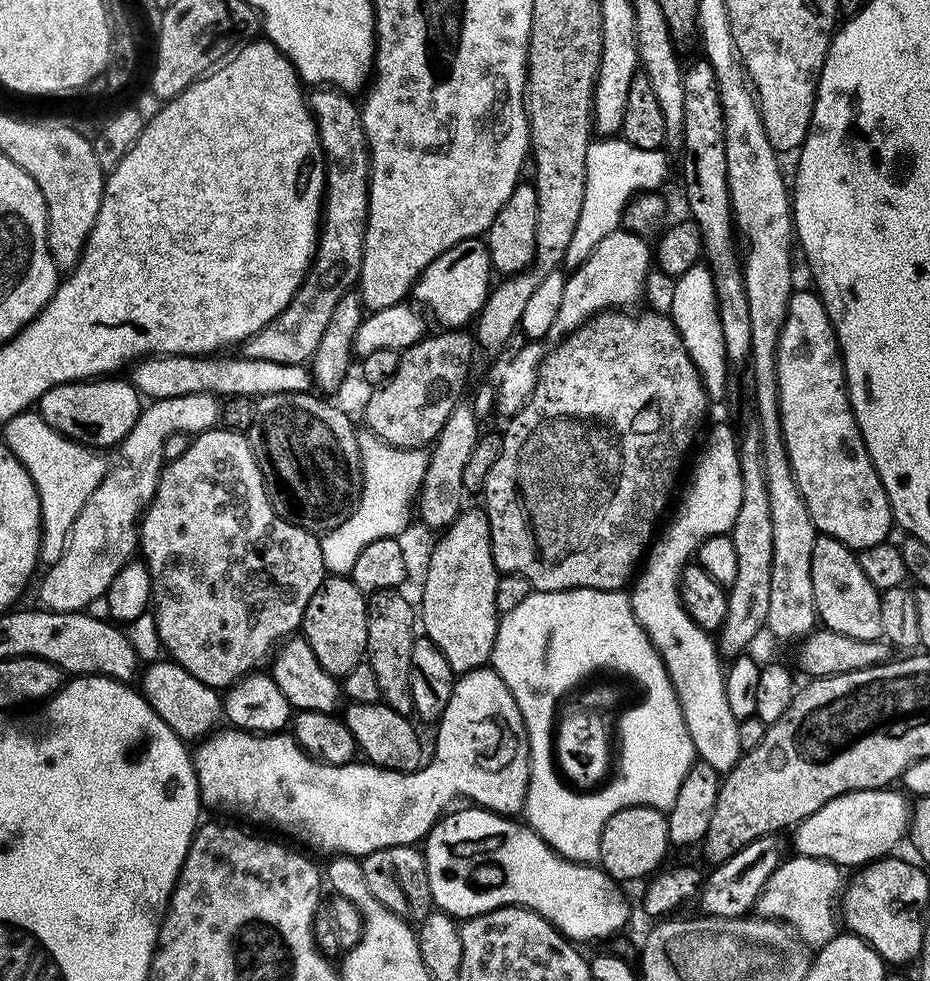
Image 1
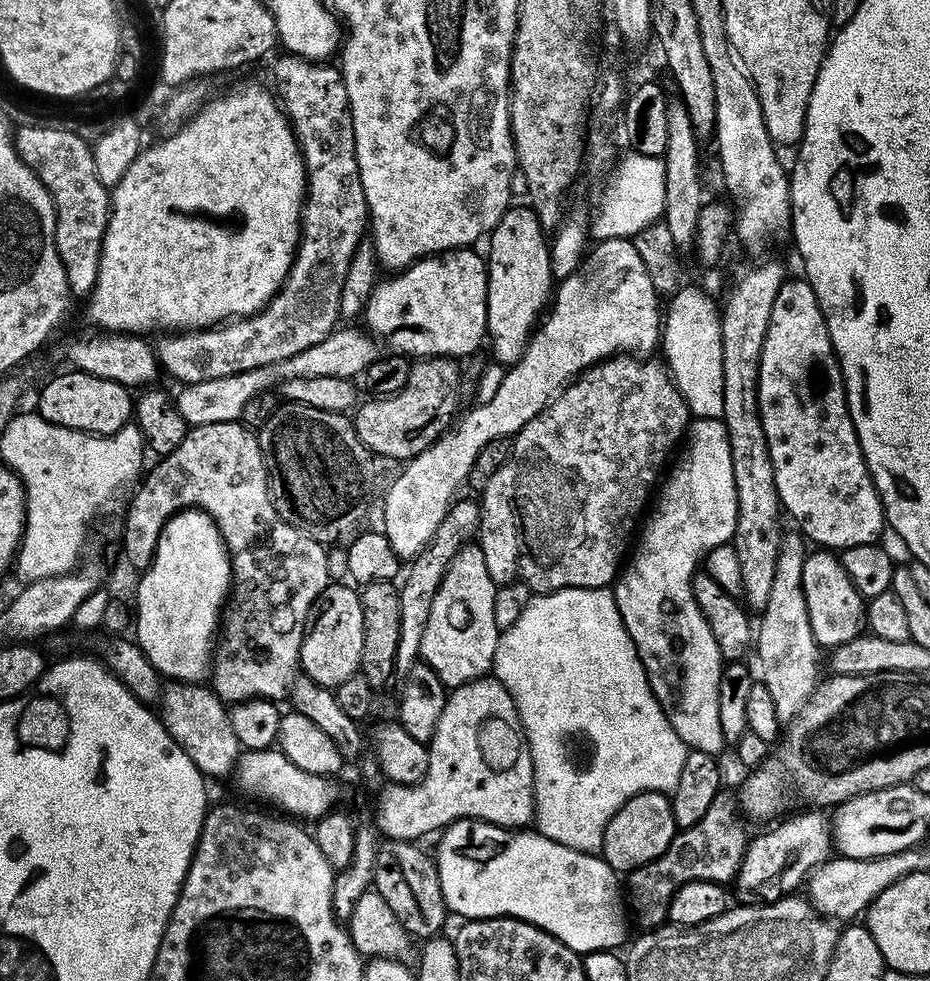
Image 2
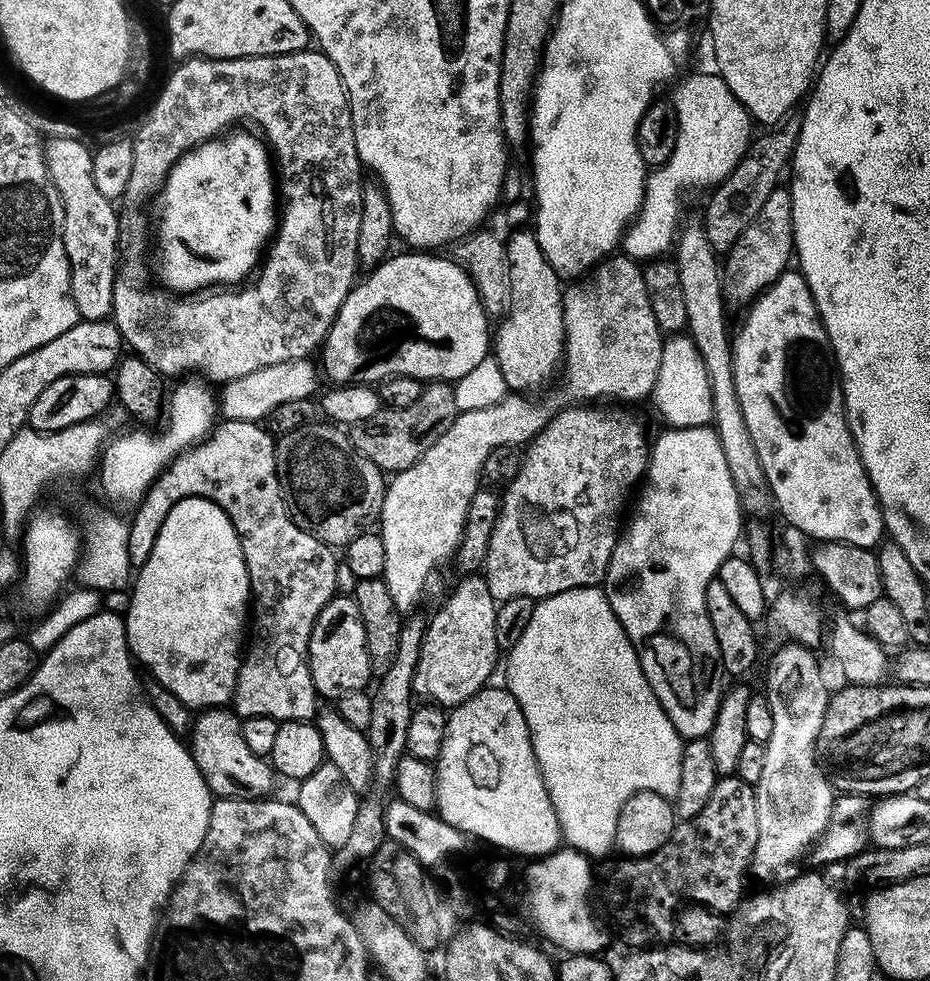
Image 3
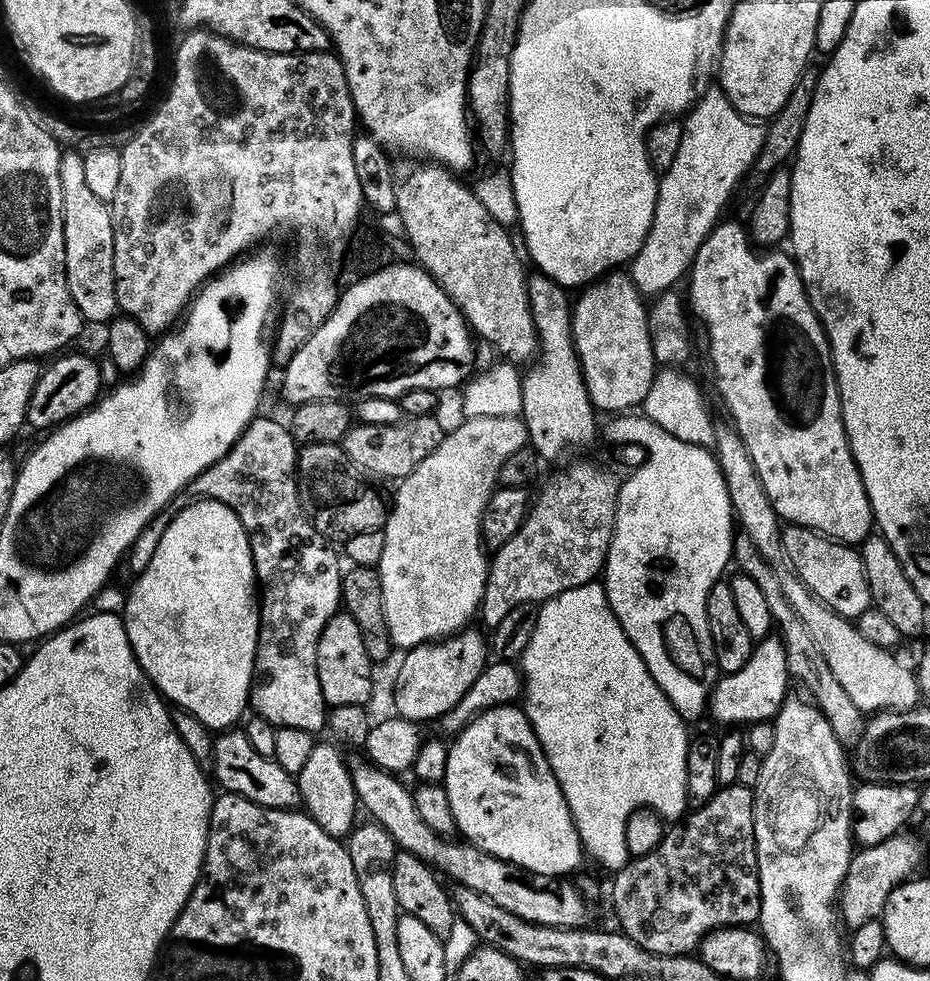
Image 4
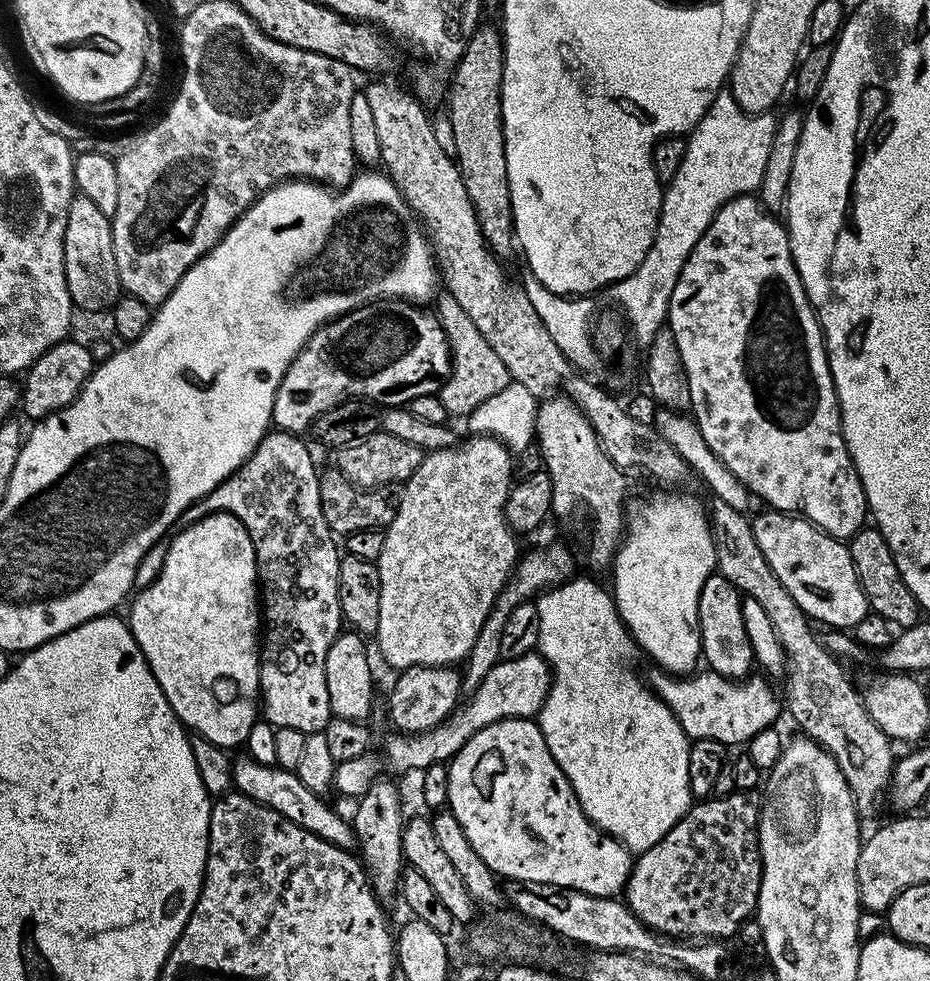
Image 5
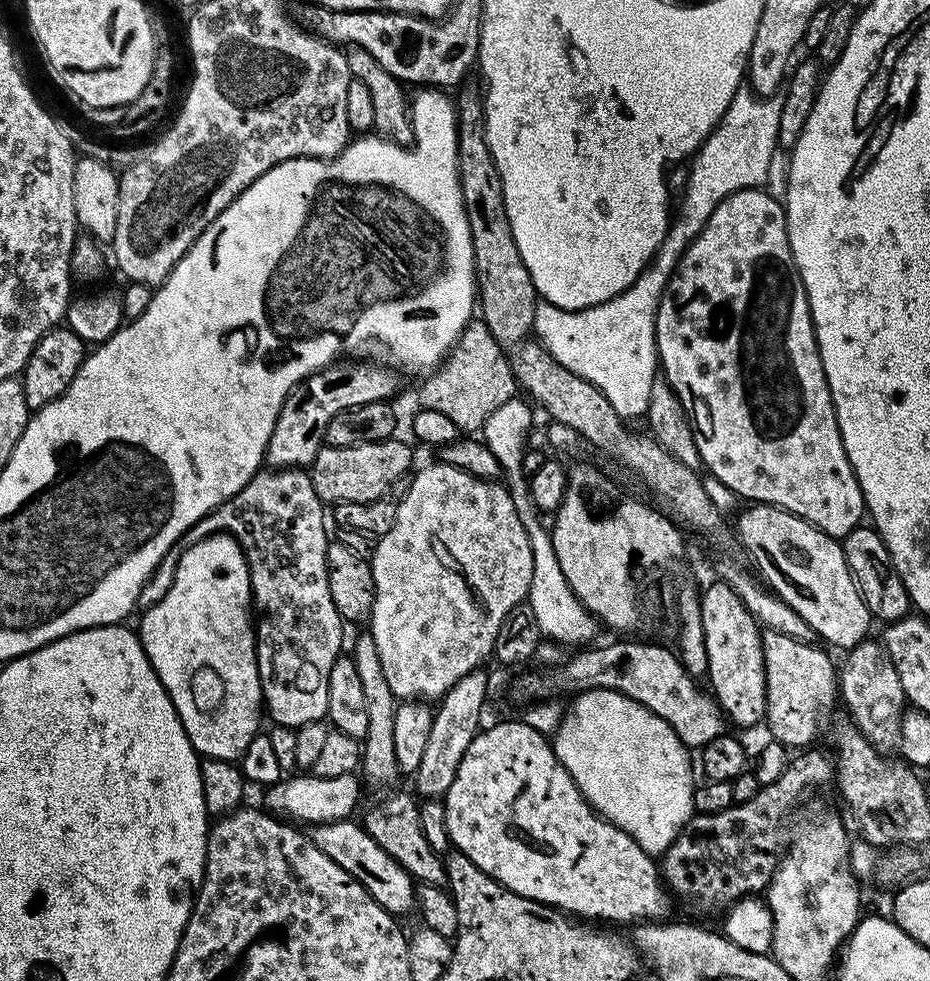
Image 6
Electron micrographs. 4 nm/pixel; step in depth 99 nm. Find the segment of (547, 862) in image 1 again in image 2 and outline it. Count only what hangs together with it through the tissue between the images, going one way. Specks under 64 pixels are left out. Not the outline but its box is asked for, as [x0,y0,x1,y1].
[434,820,630,954]

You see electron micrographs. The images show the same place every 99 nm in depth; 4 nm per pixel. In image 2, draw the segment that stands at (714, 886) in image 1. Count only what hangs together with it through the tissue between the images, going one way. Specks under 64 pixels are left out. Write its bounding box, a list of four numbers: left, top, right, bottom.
[734,810,833,906]

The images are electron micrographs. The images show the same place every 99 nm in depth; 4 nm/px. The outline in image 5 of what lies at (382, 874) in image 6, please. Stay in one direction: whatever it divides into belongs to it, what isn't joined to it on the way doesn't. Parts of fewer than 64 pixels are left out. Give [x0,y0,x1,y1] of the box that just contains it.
[232,754,356,850]

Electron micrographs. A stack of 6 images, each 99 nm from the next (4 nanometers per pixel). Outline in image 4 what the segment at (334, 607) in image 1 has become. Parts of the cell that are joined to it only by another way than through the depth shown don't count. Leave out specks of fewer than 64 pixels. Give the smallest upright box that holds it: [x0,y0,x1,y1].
[318,610,374,706]

